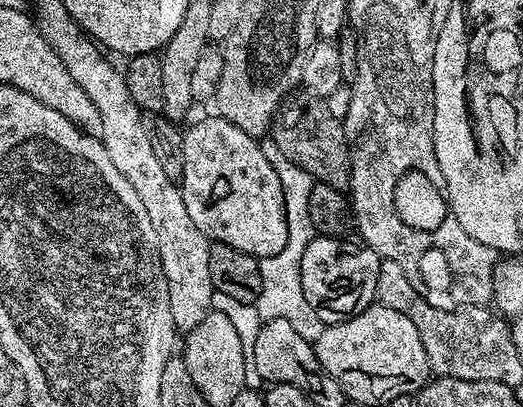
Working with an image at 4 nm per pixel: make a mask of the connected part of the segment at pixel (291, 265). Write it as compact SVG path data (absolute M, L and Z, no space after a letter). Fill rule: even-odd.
M275 155L273 162L284 190L288 242L284 242L284 250L280 250L280 254L261 257L260 282L262 285L256 305L258 317L263 322L272 318L285 318L299 332L300 338L314 342L320 338L324 325L316 314L316 310L312 310L312 306L308 306L304 298L304 290L300 286L300 258L304 258L304 250L308 250L308 242L312 242L316 235L312 218L308 218L308 194L312 194L312 186L316 181L313 176L309 176L284 156Z

